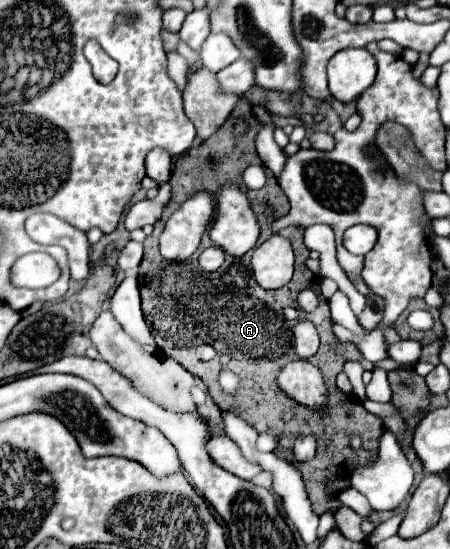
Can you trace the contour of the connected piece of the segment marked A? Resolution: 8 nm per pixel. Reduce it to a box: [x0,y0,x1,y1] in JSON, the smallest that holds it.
[140,217,382,515]

